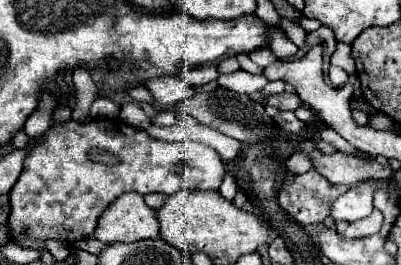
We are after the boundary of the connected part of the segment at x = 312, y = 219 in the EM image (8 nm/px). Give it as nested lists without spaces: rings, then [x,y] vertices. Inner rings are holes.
[[[308,170],[306,174],[294,174],[294,178],[290,178],[290,184],[280,190],[278,202],[298,224],[322,224],[330,216],[334,200],[346,190],[348,186],[326,182],[316,170]]]

